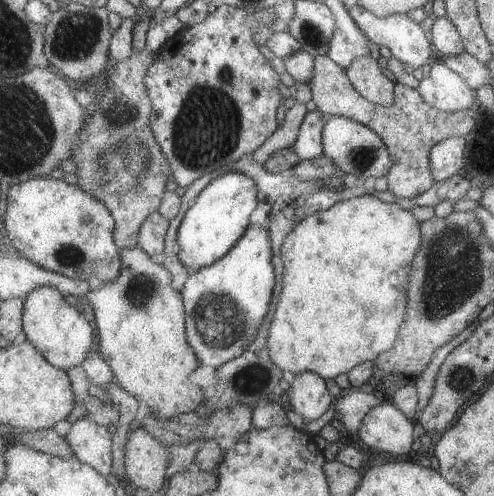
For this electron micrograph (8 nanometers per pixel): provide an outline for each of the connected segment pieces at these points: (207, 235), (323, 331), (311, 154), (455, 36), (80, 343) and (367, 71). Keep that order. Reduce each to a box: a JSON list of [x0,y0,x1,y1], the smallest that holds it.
[[178,171,259,269],[268,195,423,380],[293,109,330,160],[432,16,466,56],[23,285,95,372],[346,54,396,107]]

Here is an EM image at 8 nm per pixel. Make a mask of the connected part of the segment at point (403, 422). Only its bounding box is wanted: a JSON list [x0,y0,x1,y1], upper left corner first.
[357,402,415,456]

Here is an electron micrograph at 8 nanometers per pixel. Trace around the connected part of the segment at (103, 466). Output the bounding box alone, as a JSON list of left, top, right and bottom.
[66,417,113,475]

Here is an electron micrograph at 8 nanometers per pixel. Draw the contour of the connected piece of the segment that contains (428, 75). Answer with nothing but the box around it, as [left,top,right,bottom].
[418,59,477,112]

